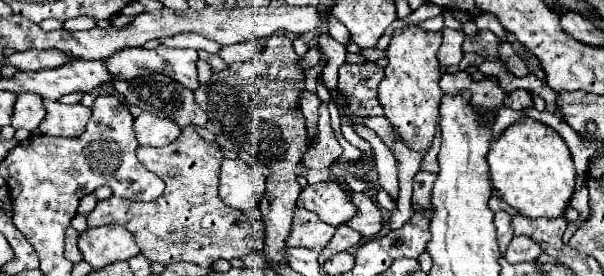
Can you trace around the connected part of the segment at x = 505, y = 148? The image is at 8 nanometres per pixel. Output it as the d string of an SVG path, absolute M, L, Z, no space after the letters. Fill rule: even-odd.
M523 116L491 144L487 154L495 194L527 218L561 218L575 192L575 166L563 138L549 126Z

